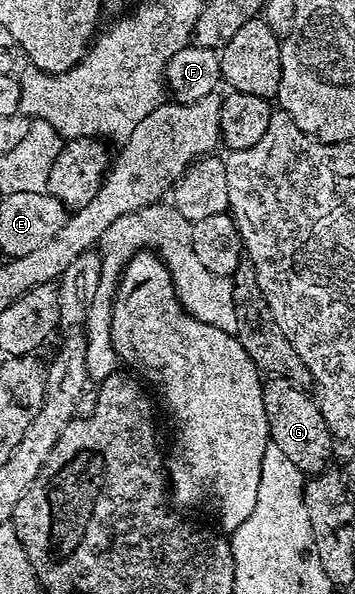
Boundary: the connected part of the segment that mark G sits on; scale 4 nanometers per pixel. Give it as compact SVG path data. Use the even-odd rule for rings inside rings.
M280 376L265 379L262 384L262 406L266 410L268 439L294 466L305 474L323 472L329 467L328 459L332 456L334 437L332 431L320 413L319 403L311 395L307 396L303 387Z

